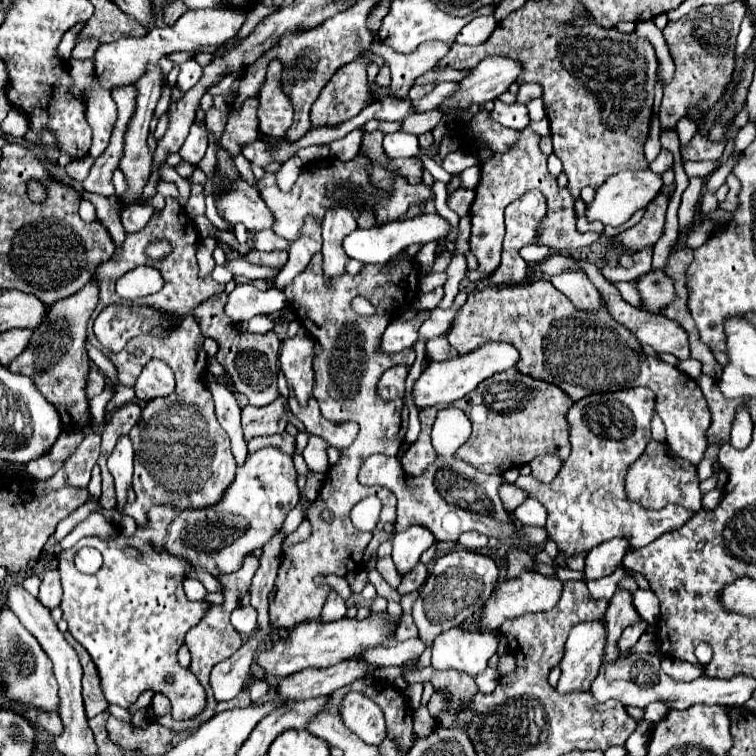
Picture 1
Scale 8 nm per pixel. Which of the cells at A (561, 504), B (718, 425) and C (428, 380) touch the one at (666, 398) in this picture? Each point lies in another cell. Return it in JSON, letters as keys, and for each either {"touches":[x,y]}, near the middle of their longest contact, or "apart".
{"A":{"touches":[622,389]},"B":{"touches":[708,406]},"C":{"touches":[498,340]}}

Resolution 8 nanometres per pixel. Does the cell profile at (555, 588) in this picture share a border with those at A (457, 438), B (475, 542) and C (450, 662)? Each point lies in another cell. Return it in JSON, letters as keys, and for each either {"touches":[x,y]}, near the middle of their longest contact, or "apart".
{"A":{"touches":[517,576]},"B":"apart","C":{"touches":[487,631]}}

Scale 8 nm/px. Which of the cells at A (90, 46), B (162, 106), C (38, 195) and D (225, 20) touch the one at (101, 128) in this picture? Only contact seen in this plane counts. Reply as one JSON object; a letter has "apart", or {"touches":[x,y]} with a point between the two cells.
{"A":{"touches":[81,59]},"B":"apart","C":"apart","D":{"touches":[98,76]}}

